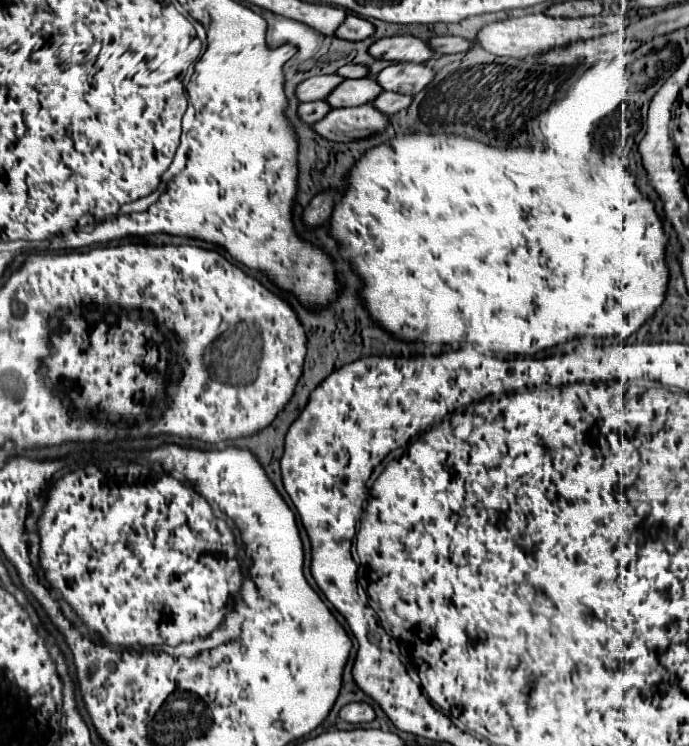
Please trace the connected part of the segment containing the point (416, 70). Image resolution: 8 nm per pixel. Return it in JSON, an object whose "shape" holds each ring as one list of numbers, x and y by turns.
{"shape":[[392,63,376,75,384,91,416,95,434,79,434,69,418,63]]}

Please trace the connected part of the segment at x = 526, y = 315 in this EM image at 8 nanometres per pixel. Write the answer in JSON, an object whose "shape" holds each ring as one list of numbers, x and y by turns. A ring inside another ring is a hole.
{"shape":[[402,135,386,145,370,149,356,163,350,173,350,187,340,199,340,205,334,207,330,233,342,243,342,249,350,255,352,267,366,283,362,297,370,315,374,315,382,327,394,331,394,335,402,335,406,341,414,341,418,337,426,343,472,341,492,351,534,355,574,337,614,335,626,339,636,333,638,327,660,307,668,283,668,269,664,263,664,245,668,237,662,229,660,217,646,195,636,189,634,177,616,155,608,155,604,165,596,165,594,157,590,163,584,163,570,153,560,157,550,151,536,149,496,149,458,135]]}

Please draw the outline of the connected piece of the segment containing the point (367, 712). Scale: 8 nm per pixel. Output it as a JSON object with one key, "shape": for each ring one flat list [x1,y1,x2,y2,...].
{"shape":[[350,703,340,709,340,719,348,723,370,723,376,719,376,711,370,703]]}

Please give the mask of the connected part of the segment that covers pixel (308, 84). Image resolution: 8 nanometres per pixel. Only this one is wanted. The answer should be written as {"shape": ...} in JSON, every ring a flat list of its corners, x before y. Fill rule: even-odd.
{"shape":[[332,73,332,75,316,75,316,77,310,77,310,79,302,81,298,85,296,93,298,93,298,99,300,101,326,99,342,81,344,81,344,77,340,77,338,73]]}

